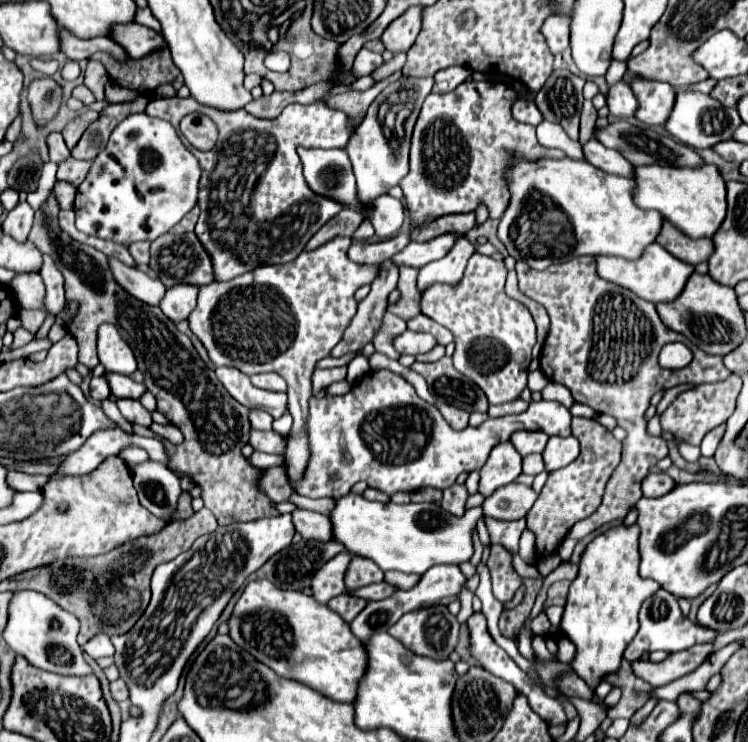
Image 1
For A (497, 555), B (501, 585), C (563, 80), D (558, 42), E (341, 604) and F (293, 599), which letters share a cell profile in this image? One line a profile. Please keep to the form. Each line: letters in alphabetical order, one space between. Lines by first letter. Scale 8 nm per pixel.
A B
C
D
E
F

